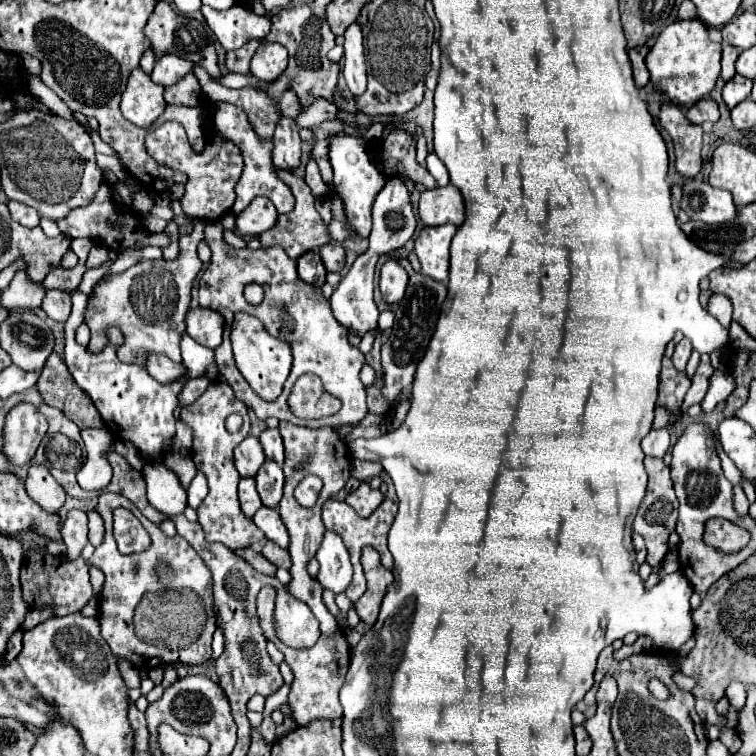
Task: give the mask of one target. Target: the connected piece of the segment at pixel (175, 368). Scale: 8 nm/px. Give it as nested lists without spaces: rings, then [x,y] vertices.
[[[148,355],[148,359],[146,359],[146,369],[148,369],[148,373],[156,379],[156,381],[160,381],[160,383],[164,383],[164,385],[168,385],[168,383],[174,383],[176,379],[184,379],[186,377],[186,367],[182,365],[182,363],[172,363],[168,357],[164,357],[164,355]]]

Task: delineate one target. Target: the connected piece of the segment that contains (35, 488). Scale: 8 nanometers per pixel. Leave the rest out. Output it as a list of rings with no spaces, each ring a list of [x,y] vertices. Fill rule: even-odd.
[[[30,471],[26,479],[28,495],[40,503],[40,507],[48,513],[56,513],[64,505],[64,489],[62,485],[50,475],[50,471]]]

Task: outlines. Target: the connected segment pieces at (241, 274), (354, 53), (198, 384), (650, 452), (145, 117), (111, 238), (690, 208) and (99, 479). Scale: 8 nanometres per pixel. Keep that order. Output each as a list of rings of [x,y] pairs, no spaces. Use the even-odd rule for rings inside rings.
[[[218,219],[208,221],[204,225],[204,241],[212,249],[212,261],[206,267],[206,271],[200,275],[200,281],[198,281],[198,305],[218,311],[226,321],[224,341],[214,353],[216,353],[216,363],[218,363],[220,375],[234,389],[236,397],[240,401],[244,401],[250,409],[254,409],[258,419],[276,417],[276,419],[284,419],[284,421],[290,421],[290,423],[302,423],[302,425],[314,427],[314,429],[358,423],[368,413],[368,409],[366,409],[366,387],[360,381],[360,371],[364,367],[364,355],[360,353],[360,349],[354,349],[348,343],[348,333],[344,331],[344,327],[340,323],[336,323],[332,309],[330,309],[330,303],[324,299],[322,291],[318,287],[304,283],[298,277],[296,261],[290,259],[282,247],[260,247],[260,249],[254,251],[250,247],[236,249],[236,247],[228,245],[222,237]],[[246,283],[258,283],[258,285],[264,287],[266,295],[264,295],[264,301],[258,307],[252,307],[244,301],[242,291],[244,291]],[[238,311],[244,311],[248,315],[258,317],[266,325],[266,329],[270,329],[270,335],[280,337],[292,349],[294,363],[292,363],[290,379],[286,381],[284,393],[276,401],[264,401],[262,397],[258,397],[252,391],[252,387],[248,385],[248,381],[242,377],[242,373],[236,369],[230,333],[234,313],[238,313]],[[305,373],[313,373],[319,376],[324,389],[334,397],[340,397],[342,409],[334,417],[324,419],[324,421],[302,421],[302,419],[292,415],[286,399],[290,395],[294,381]]]
[[[352,23],[346,33],[344,43],[344,77],[352,91],[352,95],[360,95],[366,91],[366,59],[362,47],[362,29],[358,23]]]
[[[196,377],[196,379],[186,381],[184,389],[180,391],[180,407],[186,407],[186,405],[194,403],[206,391],[208,385],[210,385],[208,377]]]
[[[652,429],[644,439],[642,439],[642,451],[648,457],[664,457],[670,447],[670,435],[668,429]]]
[[[136,67],[130,73],[126,91],[122,93],[122,115],[138,127],[150,127],[158,115],[164,113],[164,107],[164,87],[152,83],[150,75]]]
[[[102,183],[100,191],[96,193],[96,197],[94,197],[94,201],[90,205],[80,207],[80,209],[74,209],[66,219],[58,221],[58,227],[70,239],[90,237],[96,243],[104,243],[108,249],[112,249],[116,253],[122,253],[122,251],[126,251],[130,247],[154,245],[154,247],[160,247],[162,249],[162,247],[168,245],[168,237],[164,233],[148,233],[148,231],[142,231],[140,215],[136,215],[132,211],[122,213],[120,207],[114,205],[114,201],[112,201],[112,187],[108,183]]]
[[[688,179],[682,185],[680,209],[694,221],[726,223],[736,217],[736,205],[732,195],[724,189],[716,189],[702,179]]]
[[[106,427],[84,429],[82,439],[86,445],[86,461],[78,469],[78,483],[82,489],[104,489],[112,478],[112,469],[106,453],[114,451],[114,437]]]

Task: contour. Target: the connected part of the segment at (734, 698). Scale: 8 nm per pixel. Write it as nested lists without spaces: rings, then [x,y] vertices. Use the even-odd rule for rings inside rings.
[[[738,681],[730,683],[728,689],[726,689],[726,695],[728,695],[728,701],[734,705],[734,707],[744,707],[746,703],[746,687]]]

